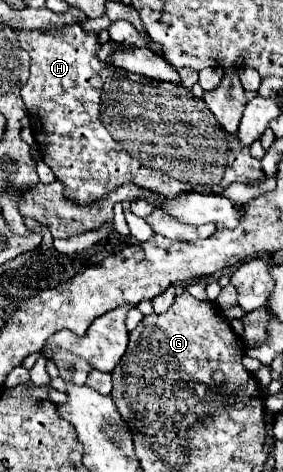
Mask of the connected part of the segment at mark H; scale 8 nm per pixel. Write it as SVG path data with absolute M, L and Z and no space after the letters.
M71 23L51 29L19 29L17 35L23 49L31 55L31 77L21 89L31 129L41 147L43 161L65 185L69 199L93 203L127 181L163 197L173 197L181 181L209 189L217 187L215 191L219 191L235 181L249 183L265 177L261 161L249 153L249 147L243 147L237 135L219 127L205 101L189 89L173 83L157 83L139 73L103 63L97 57L101 49L97 33L85 31L79 23Z

